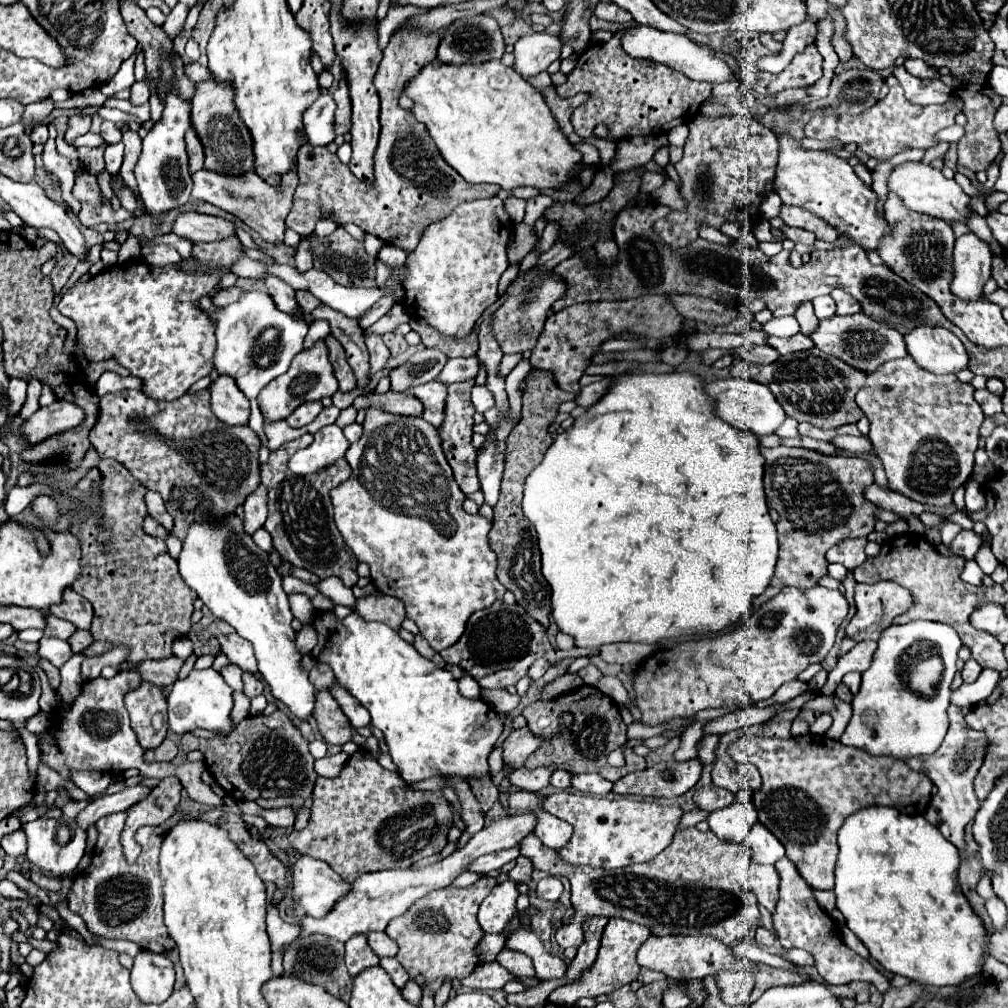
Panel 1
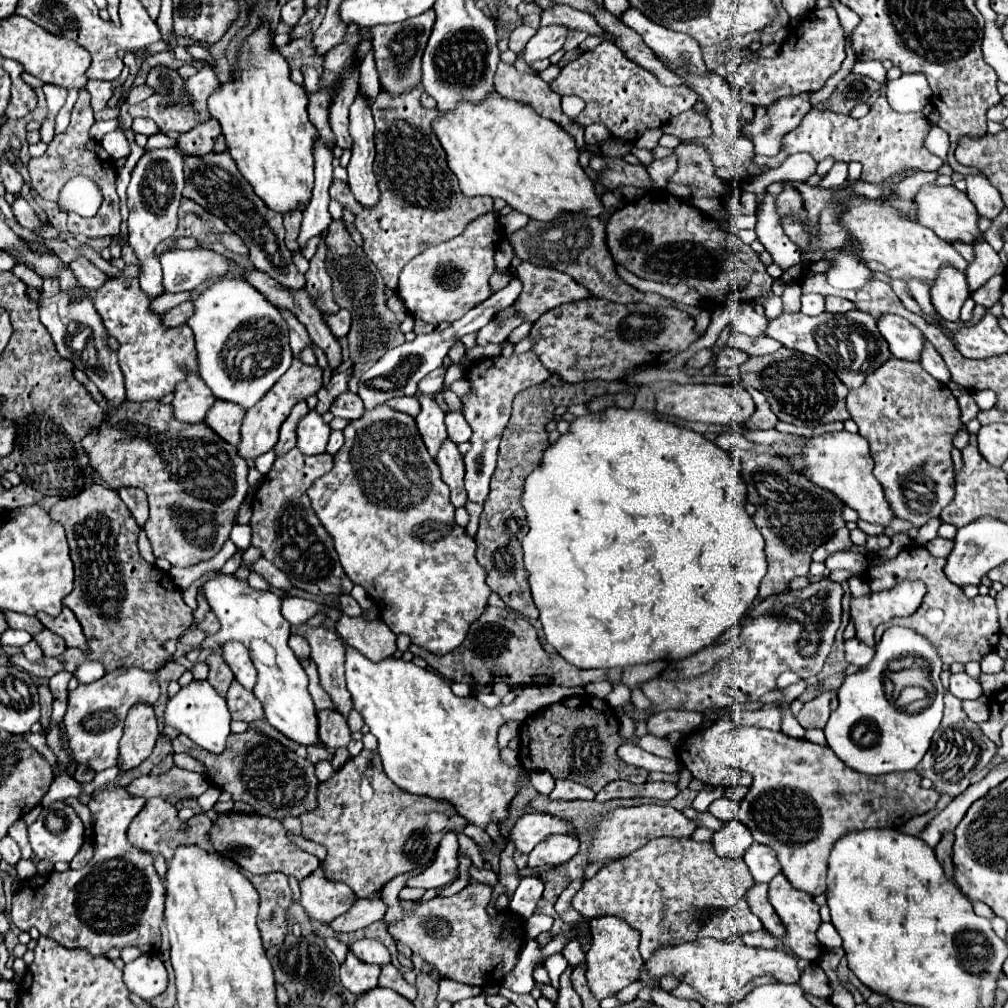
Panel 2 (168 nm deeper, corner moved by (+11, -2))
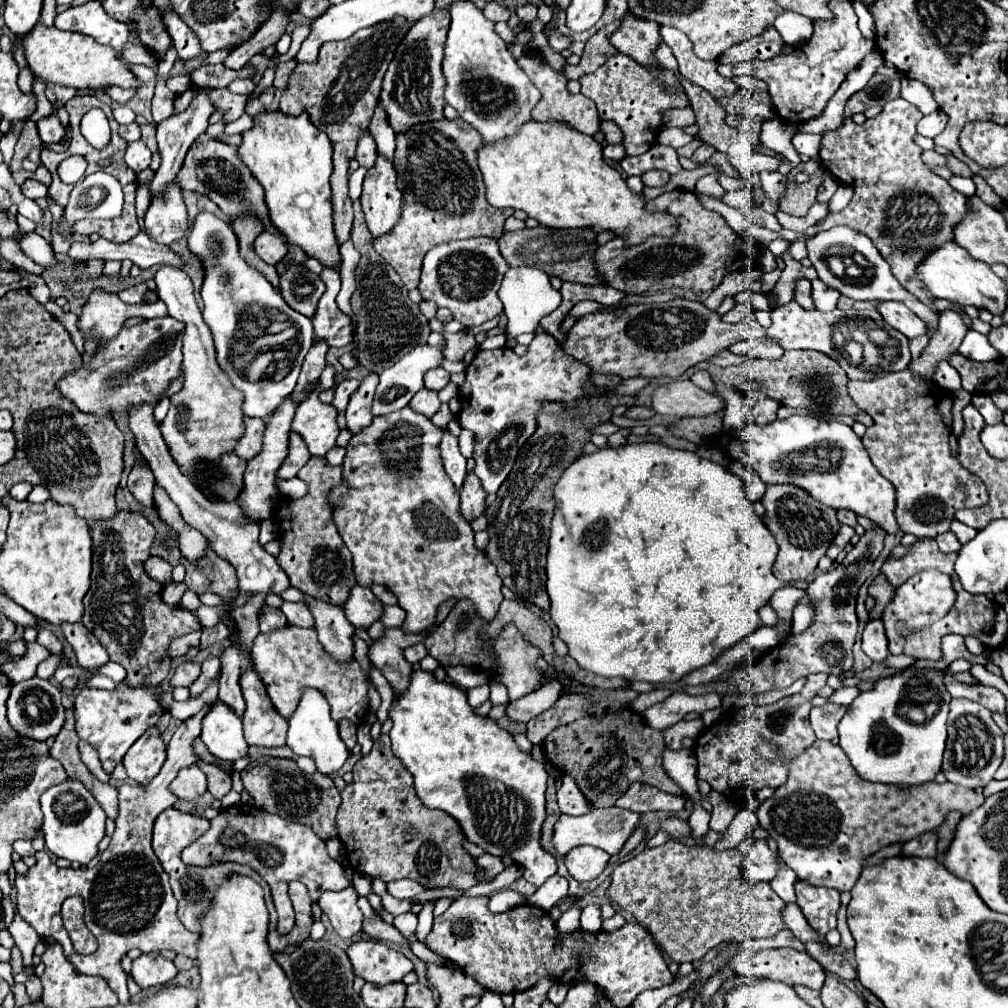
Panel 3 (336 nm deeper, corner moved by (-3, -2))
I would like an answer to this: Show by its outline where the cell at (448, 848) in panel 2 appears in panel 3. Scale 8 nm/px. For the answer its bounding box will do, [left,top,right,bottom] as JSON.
[386,880,424,900]

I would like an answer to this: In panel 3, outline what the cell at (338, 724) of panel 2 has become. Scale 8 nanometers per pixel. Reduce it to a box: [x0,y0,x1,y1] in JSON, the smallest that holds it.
[338,720,356,754]

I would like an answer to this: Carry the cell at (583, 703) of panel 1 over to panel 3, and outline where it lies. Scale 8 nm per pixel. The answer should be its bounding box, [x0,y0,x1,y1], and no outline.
[542,710,682,808]

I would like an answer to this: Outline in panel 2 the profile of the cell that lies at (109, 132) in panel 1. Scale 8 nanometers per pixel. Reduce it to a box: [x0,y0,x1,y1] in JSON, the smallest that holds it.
[102,130,130,160]

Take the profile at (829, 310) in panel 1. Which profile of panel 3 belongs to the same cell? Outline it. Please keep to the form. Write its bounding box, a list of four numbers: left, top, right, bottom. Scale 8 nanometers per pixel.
[812,280,840,312]

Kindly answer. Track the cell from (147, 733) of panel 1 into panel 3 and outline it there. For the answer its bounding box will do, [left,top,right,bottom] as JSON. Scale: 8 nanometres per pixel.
[124,728,166,786]

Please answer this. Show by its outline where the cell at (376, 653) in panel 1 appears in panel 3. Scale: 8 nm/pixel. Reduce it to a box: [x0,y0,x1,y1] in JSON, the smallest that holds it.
[390,670,558,886]

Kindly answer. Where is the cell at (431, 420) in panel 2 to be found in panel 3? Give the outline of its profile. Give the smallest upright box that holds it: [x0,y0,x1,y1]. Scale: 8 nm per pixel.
[440,430,466,488]

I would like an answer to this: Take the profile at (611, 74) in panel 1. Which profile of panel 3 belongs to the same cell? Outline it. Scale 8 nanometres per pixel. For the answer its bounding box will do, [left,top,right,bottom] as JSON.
[580,52,690,156]

